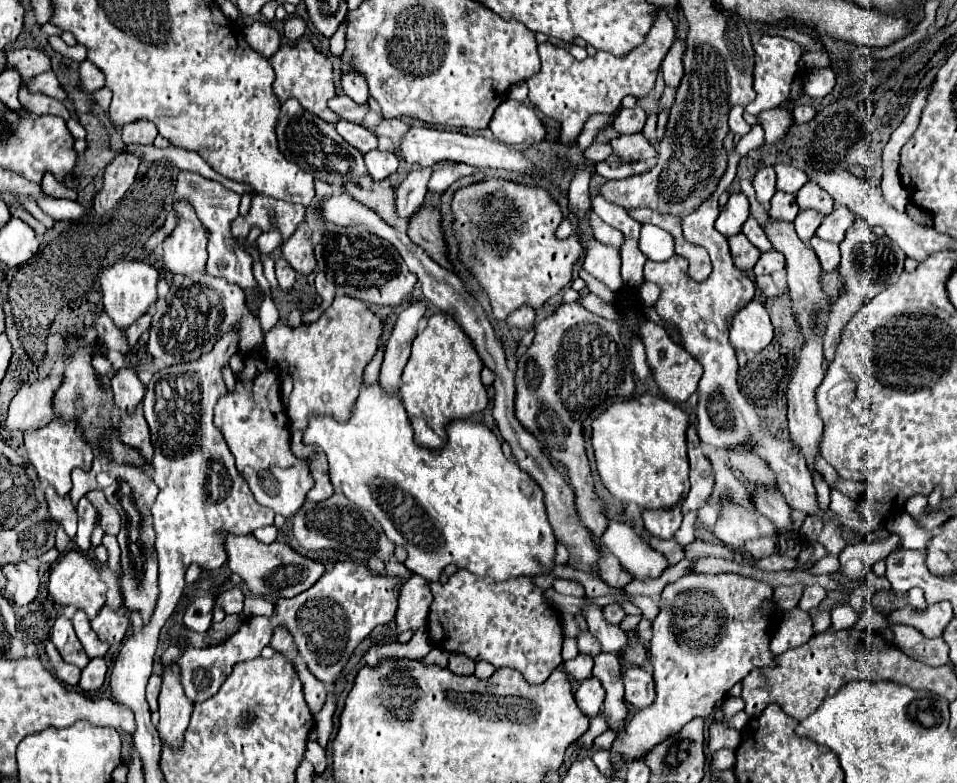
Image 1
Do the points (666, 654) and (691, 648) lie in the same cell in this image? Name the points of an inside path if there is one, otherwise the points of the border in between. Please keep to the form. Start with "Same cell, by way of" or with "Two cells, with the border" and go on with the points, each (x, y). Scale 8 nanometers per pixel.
Same cell, by way of (678, 653)

